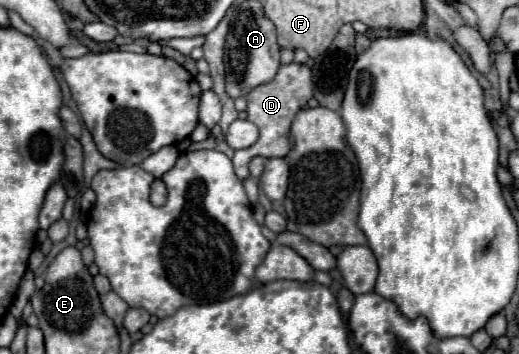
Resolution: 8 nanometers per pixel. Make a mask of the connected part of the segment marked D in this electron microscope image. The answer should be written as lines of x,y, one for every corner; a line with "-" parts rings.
290,63
290,65
282,65
278,75
266,83
266,85
260,85
256,87
254,91
250,91
246,95
248,99
248,121
252,121
258,131
260,131
260,137
258,141
248,147
248,149
242,149
242,151
236,151
232,163
234,163
234,169
236,169
236,175
238,179
248,179
250,173
248,173
248,163
252,157
260,155
260,157
284,157
288,151
290,151
290,143
288,143
288,131
290,131
290,123
294,119
294,115
306,107
308,99
312,97
312,73
306,65
298,65
298,63

